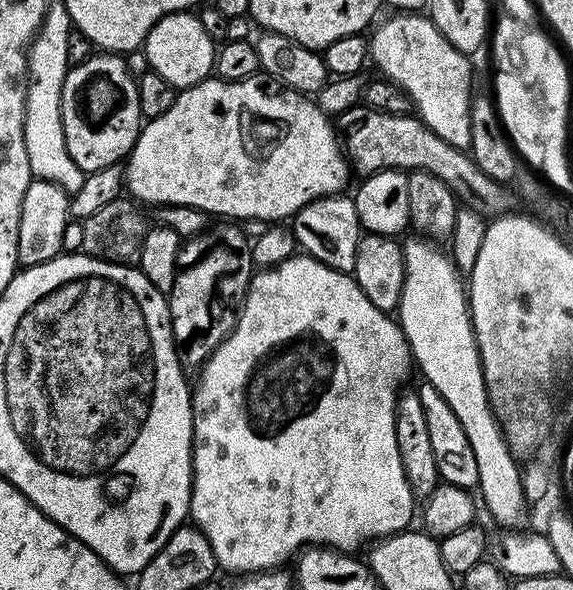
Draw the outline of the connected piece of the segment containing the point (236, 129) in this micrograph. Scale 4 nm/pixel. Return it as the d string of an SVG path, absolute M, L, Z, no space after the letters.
M255 75L243 81L207 79L199 85L192 85L189 89L181 90L168 111L165 111L158 118L147 120L143 124L142 132L139 133L134 149L130 152L124 168L126 170L124 185L129 196L135 202L143 203L142 201L147 201L150 205L158 205L157 207L187 205L188 207L196 207L207 215L219 213L222 216L219 218L222 219L243 217L243 219L260 219L267 223L278 223L283 219L293 218L294 214L300 212L308 203L312 203L321 197L332 197L341 194L345 190L342 188L345 187L346 180L352 177L352 166L344 152L344 145L340 140L340 133L335 122L323 113L320 106L311 100L309 96L300 94L295 89L287 89L274 83L268 83L267 78L262 75Z

